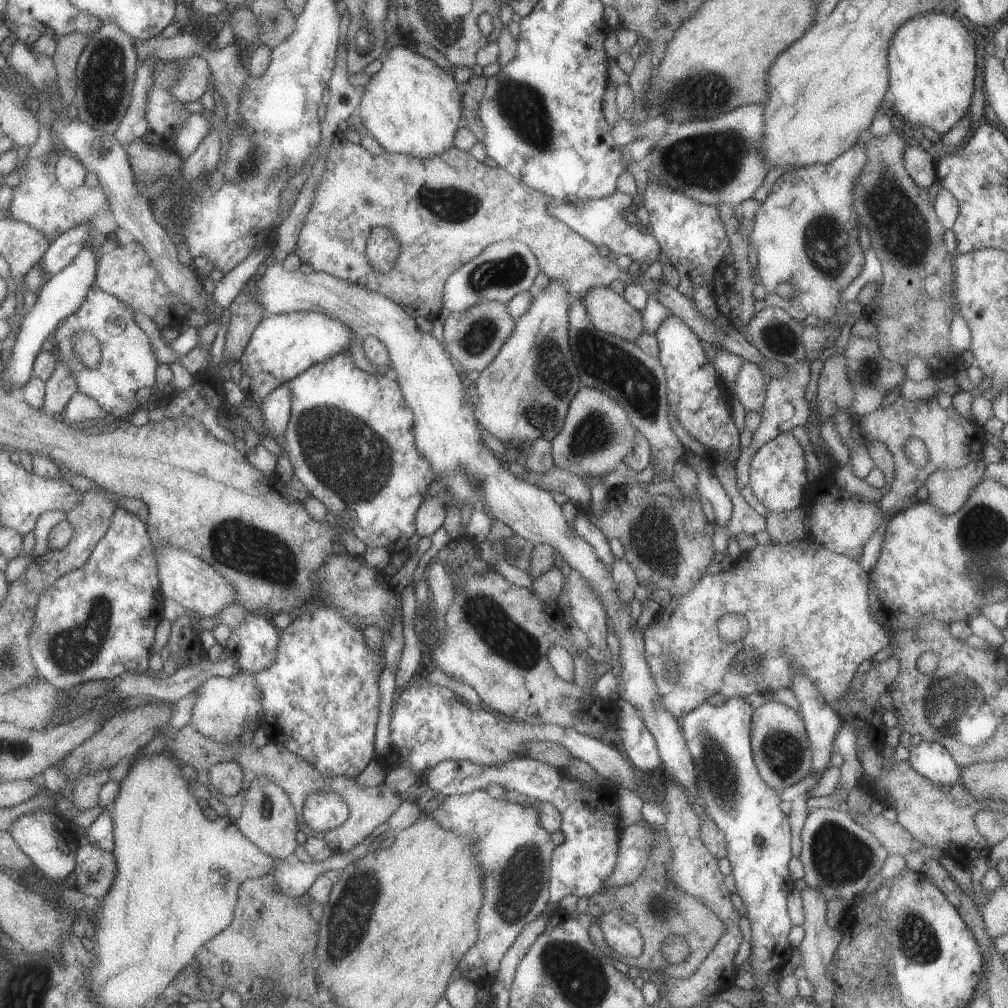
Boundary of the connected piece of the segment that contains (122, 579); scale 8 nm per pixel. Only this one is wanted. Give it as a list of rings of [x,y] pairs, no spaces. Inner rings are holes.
[[[119,507],[116,510],[111,528],[107,531],[106,536],[99,541],[87,564],[83,568],[63,575],[55,583],[55,586],[51,586],[50,589],[47,589],[41,595],[36,612],[36,621],[30,634],[31,654],[35,664],[38,666],[38,674],[58,689],[67,690],[89,681],[113,680],[115,676],[123,673],[150,673],[149,658],[151,658],[151,654],[153,653],[152,648],[153,644],[155,644],[155,632],[158,632],[157,626],[161,624],[163,618],[165,619],[166,606],[164,602],[166,599],[162,591],[160,566],[154,553],[154,542],[152,541],[148,524],[146,521],[143,522],[138,515]]]

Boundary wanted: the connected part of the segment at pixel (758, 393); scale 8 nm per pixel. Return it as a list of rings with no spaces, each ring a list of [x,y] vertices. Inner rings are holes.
[[[745,361],[743,366],[740,367],[732,391],[745,412],[760,412],[768,387],[767,382],[769,382],[767,375],[753,363]]]

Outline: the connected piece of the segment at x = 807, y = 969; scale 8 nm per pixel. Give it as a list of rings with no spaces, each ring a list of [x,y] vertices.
[[[806,887],[799,892],[799,895],[802,898],[802,907],[804,908],[804,923],[801,926],[804,937],[796,946],[797,952],[801,954],[799,969],[802,976],[812,984],[813,994],[810,1000],[816,1004],[819,1002],[829,1002],[831,1004],[836,984],[833,979],[830,979],[827,966],[829,966],[829,963],[833,960],[835,949],[841,940],[841,933],[839,930],[834,930],[827,925],[825,921],[826,900],[817,889],[809,889]]]

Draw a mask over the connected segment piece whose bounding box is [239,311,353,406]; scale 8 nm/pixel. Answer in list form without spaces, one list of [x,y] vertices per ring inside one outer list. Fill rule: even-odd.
[[[317,311],[281,313],[265,317],[255,329],[243,356],[240,358],[243,374],[239,383],[247,400],[262,406],[262,402],[279,385],[303,374],[311,366],[347,349],[353,330],[339,319]]]

